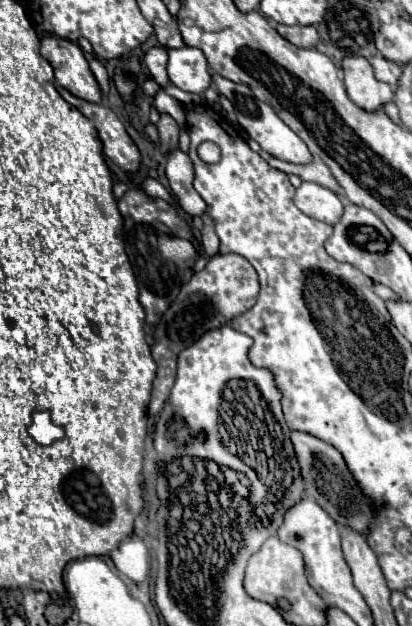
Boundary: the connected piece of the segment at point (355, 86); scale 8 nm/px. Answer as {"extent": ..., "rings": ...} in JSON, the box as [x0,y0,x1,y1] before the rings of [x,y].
{"extent":[342,56,394,110],"rings":[[[346,56],[342,60],[342,74],[350,100],[364,110],[376,110],[394,98],[390,84],[376,80],[374,68],[364,56]]]}

